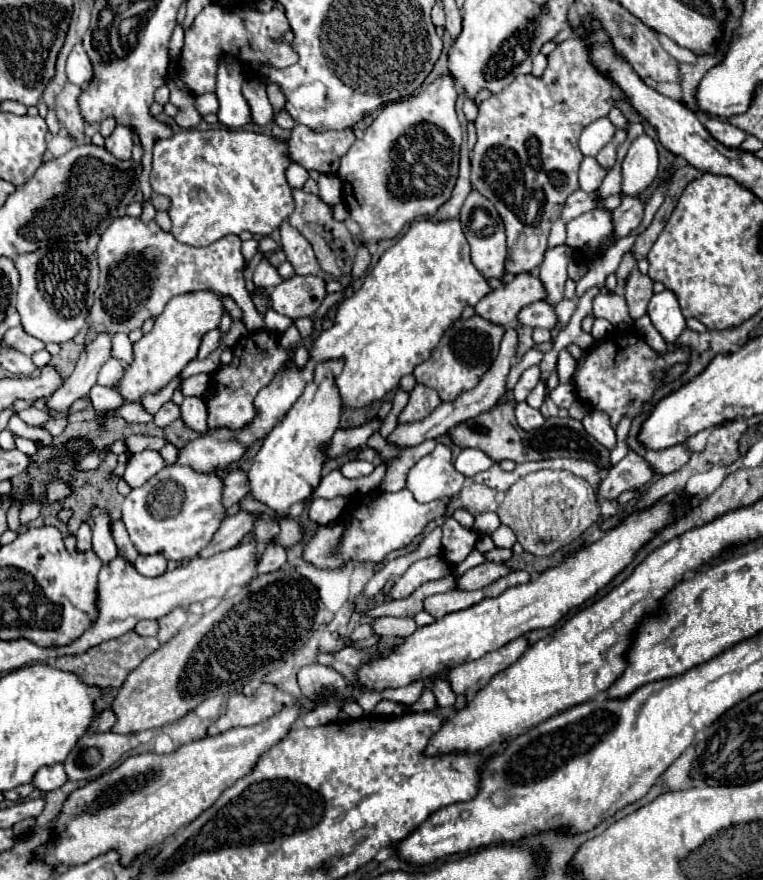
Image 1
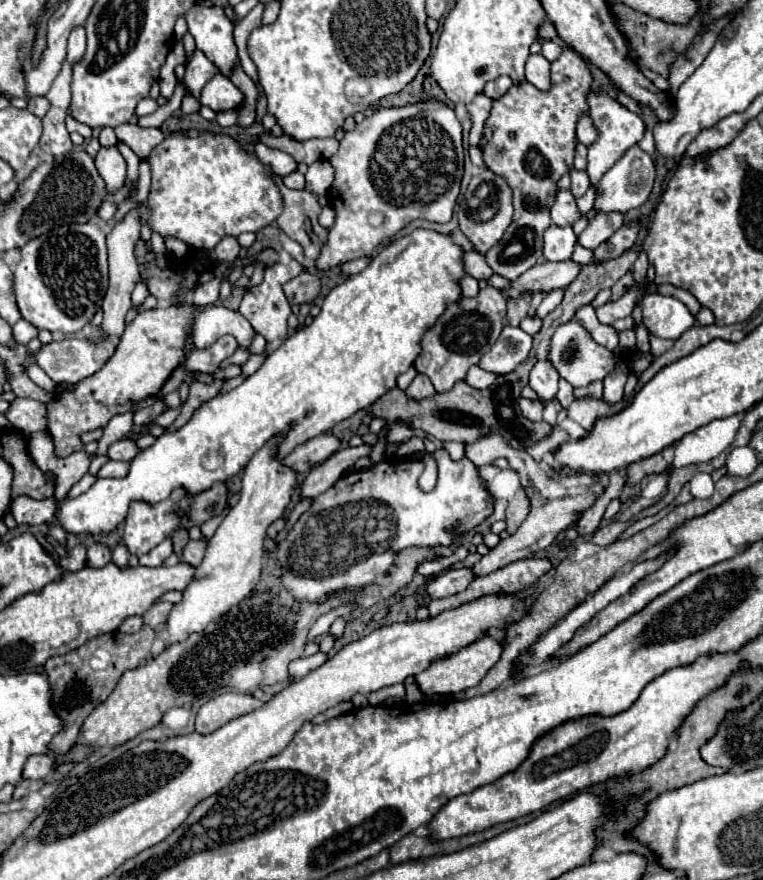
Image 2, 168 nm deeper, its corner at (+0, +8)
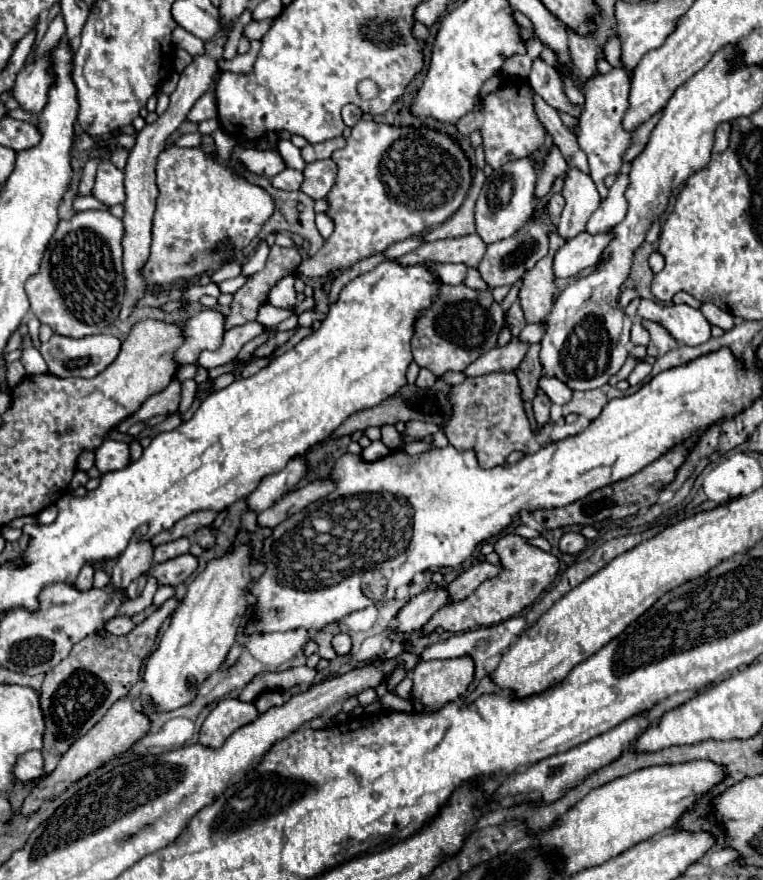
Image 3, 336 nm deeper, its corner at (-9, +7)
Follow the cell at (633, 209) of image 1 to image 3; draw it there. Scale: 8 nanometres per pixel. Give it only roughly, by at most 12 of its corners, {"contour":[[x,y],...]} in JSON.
{"contour":[[612,230],[566,242],[554,256],[556,278],[598,264]]}

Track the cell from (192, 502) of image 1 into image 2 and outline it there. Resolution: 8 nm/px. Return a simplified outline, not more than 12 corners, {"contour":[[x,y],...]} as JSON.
{"contour":[[191,497],[131,503],[123,543],[141,557],[171,537]]}

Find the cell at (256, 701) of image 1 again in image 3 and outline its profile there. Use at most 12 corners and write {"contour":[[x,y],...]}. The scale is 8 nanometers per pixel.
{"contour":[[224,698],[208,714],[200,744],[220,748],[258,718],[254,702]]}

